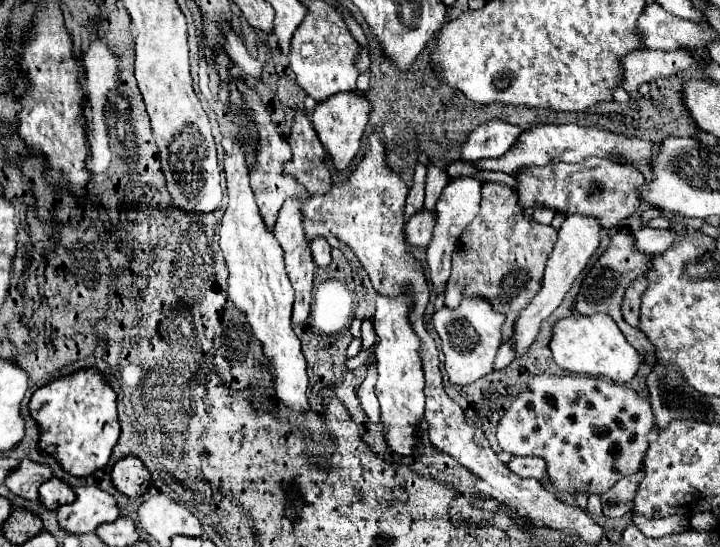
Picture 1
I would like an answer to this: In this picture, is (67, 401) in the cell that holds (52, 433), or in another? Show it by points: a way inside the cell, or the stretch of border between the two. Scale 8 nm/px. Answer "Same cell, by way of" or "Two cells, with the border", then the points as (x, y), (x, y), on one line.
Same cell, by way of (53, 413)

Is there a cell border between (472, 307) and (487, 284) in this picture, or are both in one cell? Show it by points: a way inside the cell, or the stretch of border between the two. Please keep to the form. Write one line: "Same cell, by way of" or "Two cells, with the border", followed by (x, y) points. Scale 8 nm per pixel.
Two cells, with the border (445, 306), (455, 309), (459, 307), (463, 298), (471, 296), (478, 296), (489, 301), (494, 311), (505, 317), (501, 330), (501, 344)

